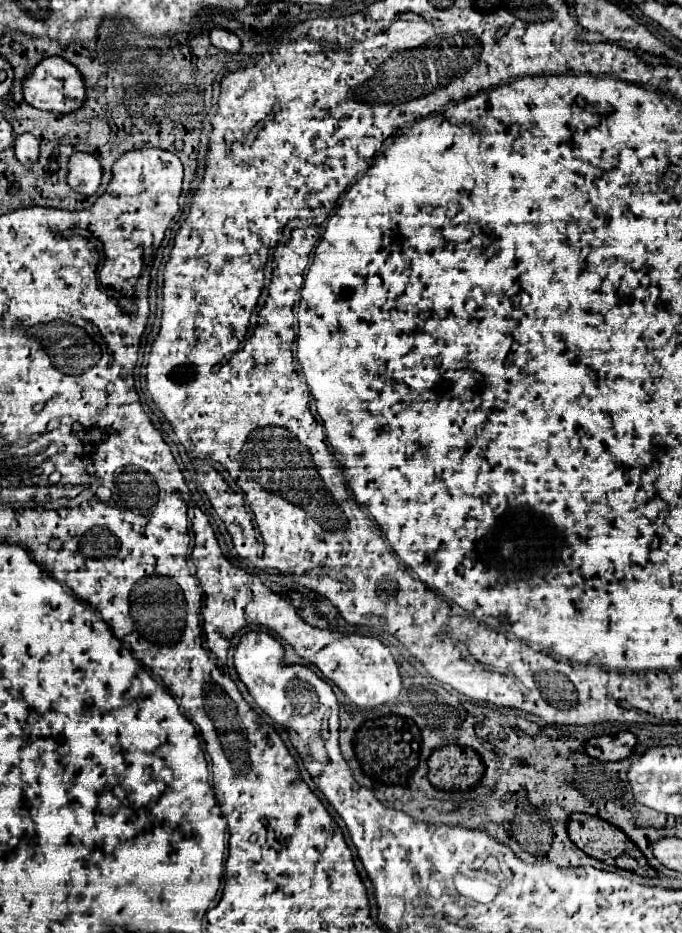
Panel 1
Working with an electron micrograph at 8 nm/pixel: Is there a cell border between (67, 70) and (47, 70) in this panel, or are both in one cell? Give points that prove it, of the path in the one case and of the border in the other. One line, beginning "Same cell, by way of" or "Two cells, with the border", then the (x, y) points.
Same cell, by way of (57, 70)

